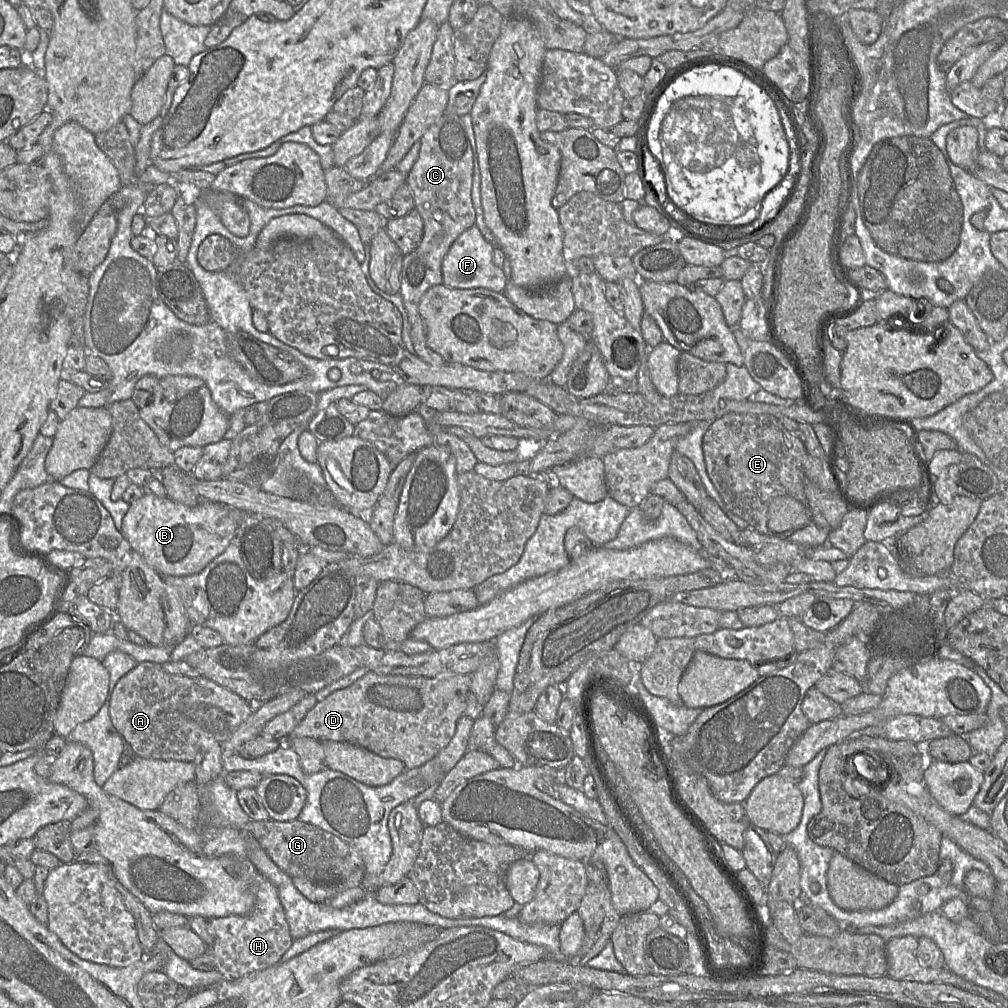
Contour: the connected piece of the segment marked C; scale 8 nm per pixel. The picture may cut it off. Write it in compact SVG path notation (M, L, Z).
M446 111L426 130L420 142L419 155L406 176L406 184L413 194L414 209L418 211L423 220L423 236L417 248L403 256L399 294L410 324L410 337L416 356L431 366L441 366L445 363L442 356L427 346L426 327L419 314L418 306L421 297L429 288L442 284L442 261L452 243L462 232L475 225L475 210L471 198L473 153L461 116L446 113Z

